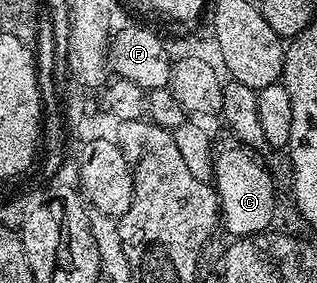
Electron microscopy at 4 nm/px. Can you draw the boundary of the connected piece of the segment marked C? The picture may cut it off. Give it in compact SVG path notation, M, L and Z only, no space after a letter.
M234 148L218 152L214 160L213 185L226 232L245 238L247 235L262 234L270 228L271 217L276 211L277 190L272 174L264 164L259 165L244 148Z

